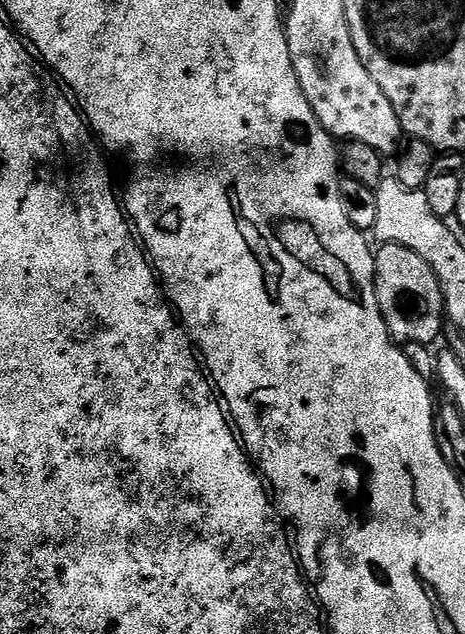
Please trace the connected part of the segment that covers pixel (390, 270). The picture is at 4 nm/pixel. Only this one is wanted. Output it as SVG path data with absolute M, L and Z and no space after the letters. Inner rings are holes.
M392 243L379 248L375 253L376 295L388 334L399 346L432 343L439 336L445 317L444 294L441 292L437 274L430 264L412 249Z

